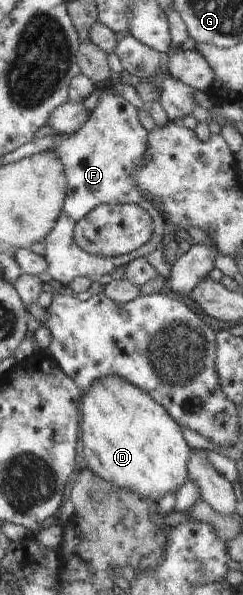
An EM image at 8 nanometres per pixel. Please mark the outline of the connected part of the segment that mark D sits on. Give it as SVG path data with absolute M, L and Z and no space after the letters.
M109 375L108 378L96 380L85 391L85 398L82 400L82 442L84 458L93 472L96 472L100 477L103 477L108 483L113 483L114 487L128 488L141 495L144 499L157 501L167 492L176 492L176 490L185 484L189 478L188 460L192 454L192 448L185 442L181 425L157 402L145 389L138 387L136 384L129 382L126 378Z

